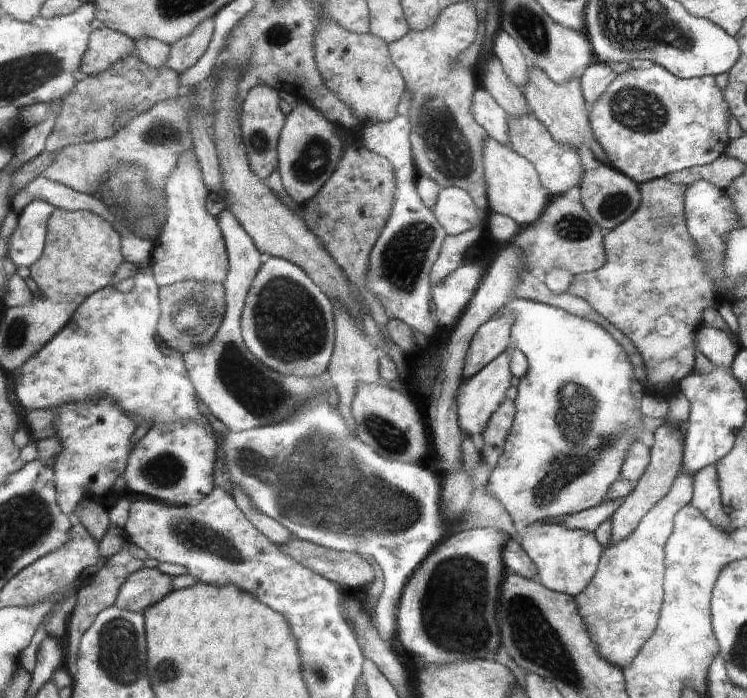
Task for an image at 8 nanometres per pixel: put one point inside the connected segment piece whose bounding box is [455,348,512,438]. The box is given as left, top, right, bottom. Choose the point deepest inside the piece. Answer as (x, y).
(478, 397)

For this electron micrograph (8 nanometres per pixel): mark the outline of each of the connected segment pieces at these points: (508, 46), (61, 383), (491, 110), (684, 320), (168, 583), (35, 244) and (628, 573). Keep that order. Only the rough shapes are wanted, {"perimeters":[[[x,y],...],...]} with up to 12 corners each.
{"perimeters":[[[500,28],[492,54],[522,88],[529,66],[515,39]],[[160,285],[108,287],[17,374],[26,409],[110,395],[194,421],[185,354],[158,346]],[[478,85],[473,116],[488,137],[509,144],[505,110]],[[640,184],[605,266],[567,292],[640,352],[642,396],[694,370],[724,296],[685,217],[685,184]],[[157,567],[140,569],[121,588],[117,605],[146,614],[174,590]],[[38,199],[21,215],[11,257],[32,268],[44,256],[57,206]],[[672,490],[628,539],[608,544],[575,598],[599,651],[621,670],[656,628],[665,544],[693,499]]]}

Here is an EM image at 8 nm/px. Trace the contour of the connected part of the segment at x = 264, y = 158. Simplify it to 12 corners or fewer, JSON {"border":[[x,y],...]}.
{"border":[[259,84],[243,104],[241,142],[260,180],[278,166],[281,91]]}

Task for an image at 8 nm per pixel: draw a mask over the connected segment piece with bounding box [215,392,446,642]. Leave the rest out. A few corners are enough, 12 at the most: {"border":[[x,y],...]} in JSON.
{"border":[[327,392],[215,433],[292,536],[378,562],[390,596],[446,536],[440,480],[355,437]]}

